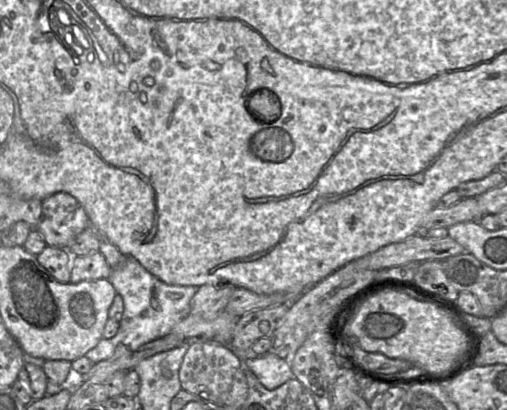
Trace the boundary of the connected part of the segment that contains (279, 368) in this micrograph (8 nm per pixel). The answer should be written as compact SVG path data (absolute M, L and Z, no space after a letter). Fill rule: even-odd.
M270 352L255 358L249 357L243 363L267 390L274 390L294 378L288 360Z

